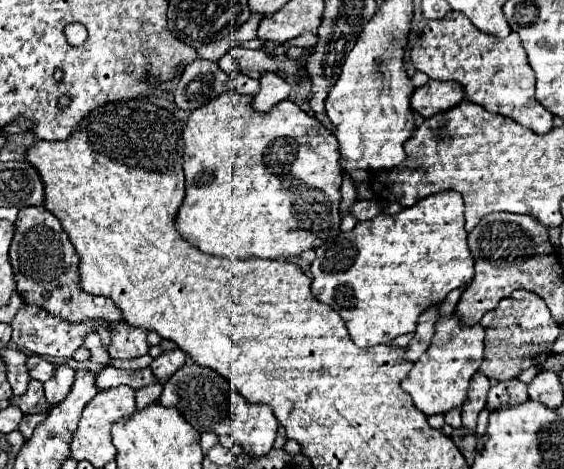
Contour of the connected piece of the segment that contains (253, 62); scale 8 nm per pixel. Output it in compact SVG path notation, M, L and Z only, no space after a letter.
M234 45L230 49L230 55L238 61L240 71L252 79L260 79L262 73L278 71L278 61L274 57L268 57L266 53L260 51L250 51L250 49L242 49L240 45Z

